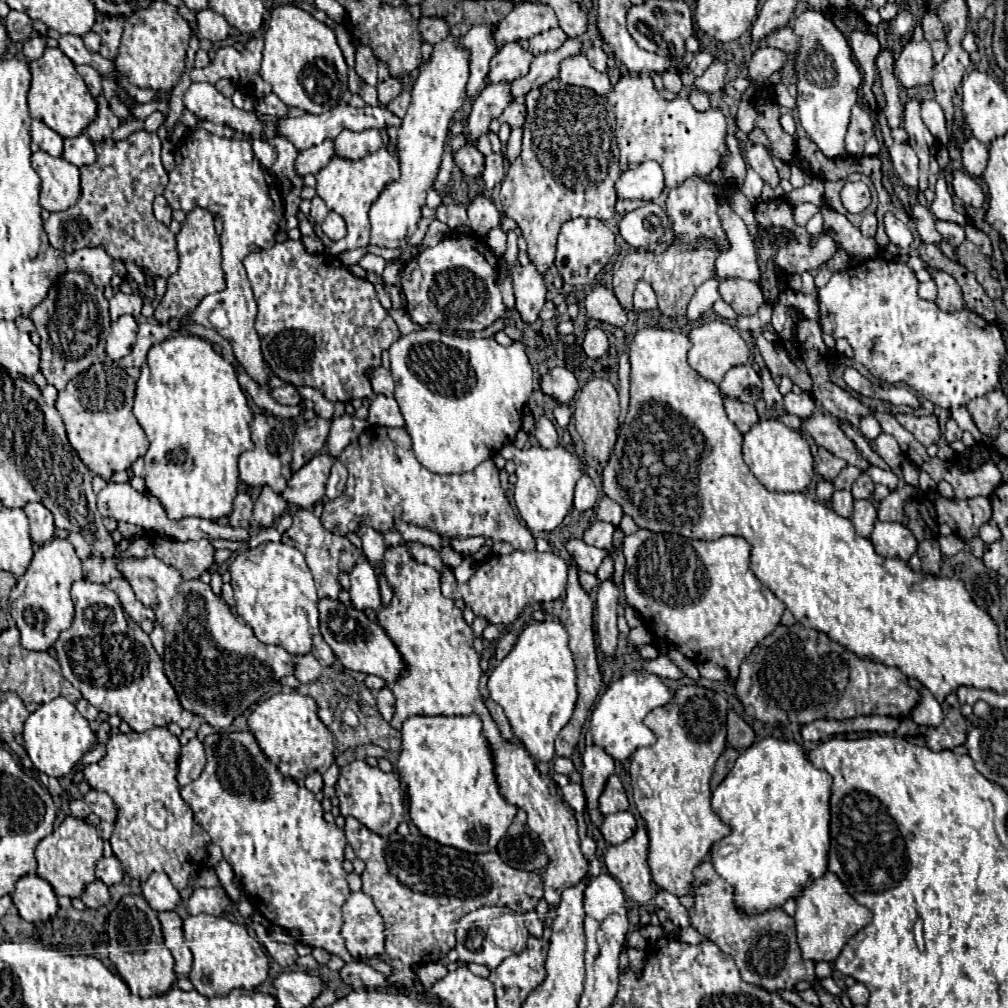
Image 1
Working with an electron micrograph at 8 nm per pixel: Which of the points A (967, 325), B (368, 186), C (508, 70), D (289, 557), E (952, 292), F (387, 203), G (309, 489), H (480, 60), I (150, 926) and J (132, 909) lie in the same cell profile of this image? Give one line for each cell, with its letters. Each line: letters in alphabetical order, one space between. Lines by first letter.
A
B
C
D
E
F
G
H
I J

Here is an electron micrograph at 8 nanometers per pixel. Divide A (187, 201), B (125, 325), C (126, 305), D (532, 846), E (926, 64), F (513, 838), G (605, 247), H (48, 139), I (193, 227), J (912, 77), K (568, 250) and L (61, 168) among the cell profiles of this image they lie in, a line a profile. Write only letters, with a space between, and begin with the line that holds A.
A
B
C
D F
E J
G K
H
I
L

